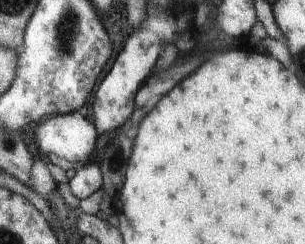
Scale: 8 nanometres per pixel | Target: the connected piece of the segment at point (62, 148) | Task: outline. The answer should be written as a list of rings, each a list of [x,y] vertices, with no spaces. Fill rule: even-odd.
[[[78,112],[45,117],[37,123],[35,131],[36,145],[46,156],[64,157],[70,163],[88,160],[99,136],[94,122]]]

